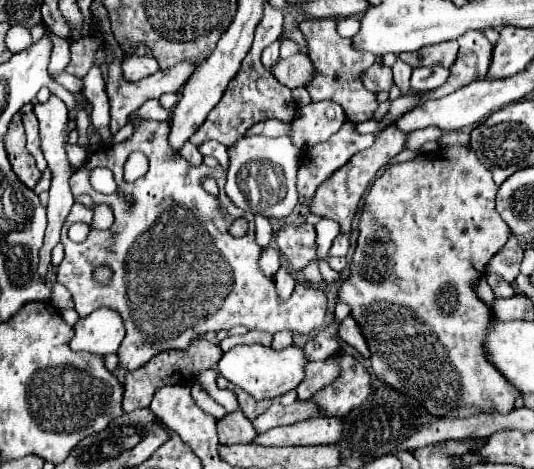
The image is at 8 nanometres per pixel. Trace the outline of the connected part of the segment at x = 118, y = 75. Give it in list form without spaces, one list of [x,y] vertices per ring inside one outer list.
[[[114,60],[110,64],[110,74],[108,74],[108,82],[106,82],[106,92],[108,92],[108,98],[110,98],[110,116],[112,116],[112,120],[110,120],[110,132],[116,134],[126,124],[126,118],[130,116],[130,112],[134,112],[136,108],[140,108],[146,100],[160,98],[164,92],[178,92],[186,84],[186,80],[194,72],[194,68],[196,68],[196,60],[184,60],[184,62],[178,62],[170,70],[158,70],[156,74],[152,74],[148,78],[142,78],[138,82],[126,82],[126,78],[122,76],[122,70],[120,70],[118,62]]]

